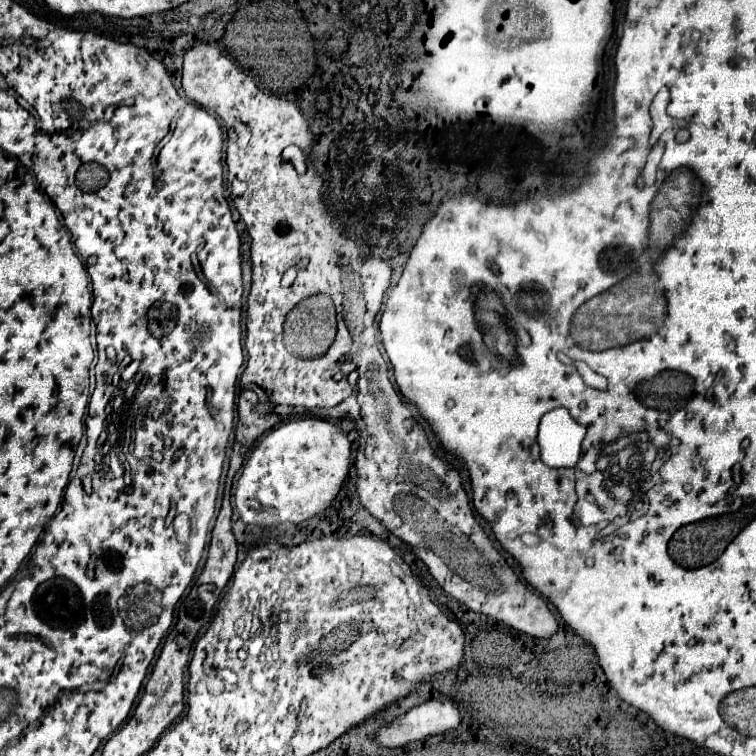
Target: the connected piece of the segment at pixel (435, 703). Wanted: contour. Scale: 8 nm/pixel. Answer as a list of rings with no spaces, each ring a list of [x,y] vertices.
[[[432,697],[382,727],[378,731],[378,743],[384,747],[402,747],[410,741],[426,739],[428,735],[440,735],[444,731],[458,729],[458,725],[460,709],[450,699]]]

